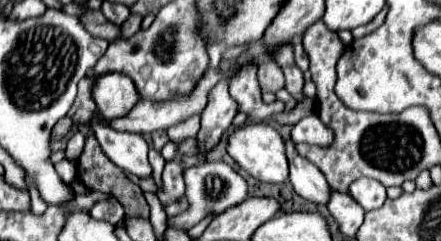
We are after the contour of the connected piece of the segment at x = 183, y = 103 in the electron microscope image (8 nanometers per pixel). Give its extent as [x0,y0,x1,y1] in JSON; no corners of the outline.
[103,70,225,134]

